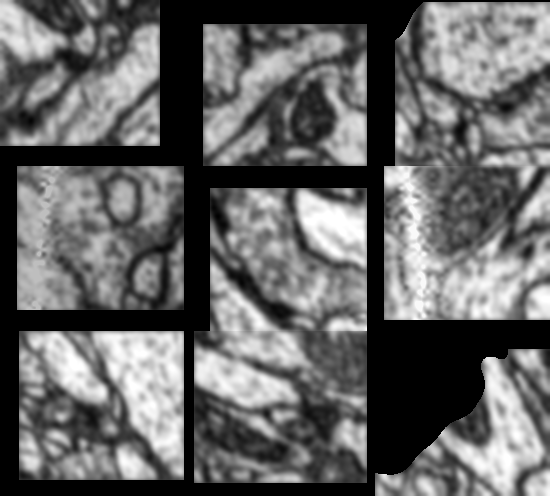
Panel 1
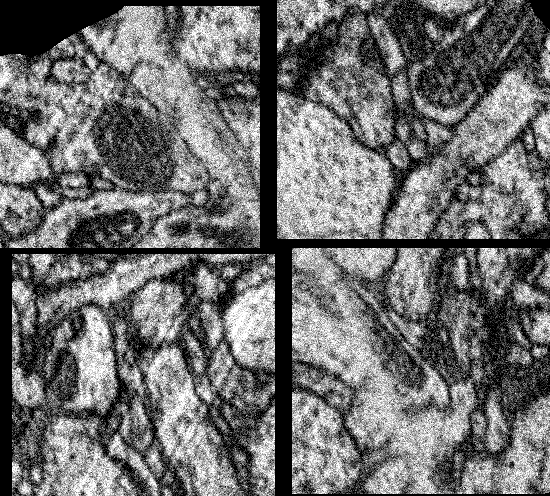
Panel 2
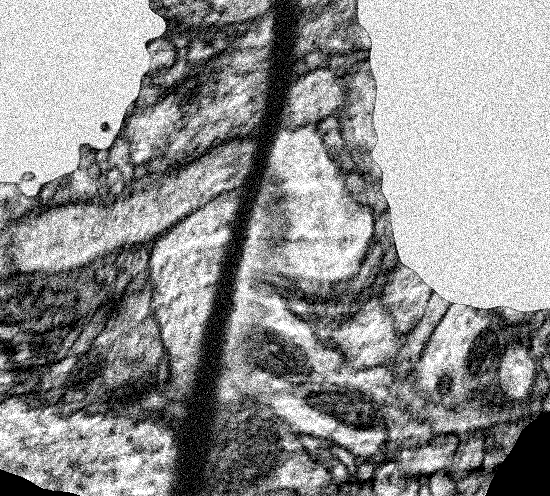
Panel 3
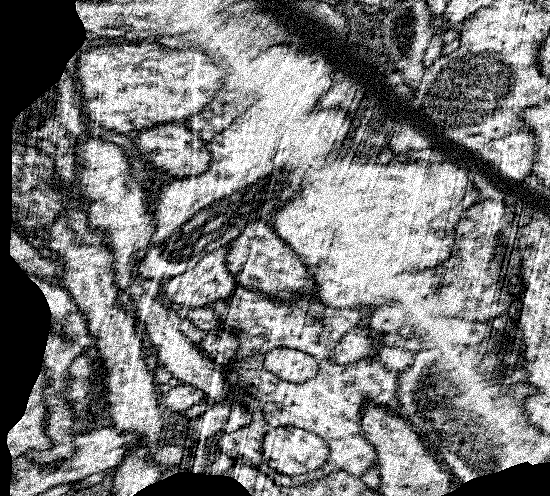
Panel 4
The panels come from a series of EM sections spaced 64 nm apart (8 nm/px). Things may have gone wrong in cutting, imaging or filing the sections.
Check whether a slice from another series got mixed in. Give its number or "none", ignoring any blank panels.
none

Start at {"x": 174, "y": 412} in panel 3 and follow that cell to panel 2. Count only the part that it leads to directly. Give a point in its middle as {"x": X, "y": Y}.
{"x": 248, "y": 91}

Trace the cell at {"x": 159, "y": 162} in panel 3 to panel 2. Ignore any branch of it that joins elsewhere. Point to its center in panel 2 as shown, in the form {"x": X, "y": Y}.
{"x": 459, "y": 278}

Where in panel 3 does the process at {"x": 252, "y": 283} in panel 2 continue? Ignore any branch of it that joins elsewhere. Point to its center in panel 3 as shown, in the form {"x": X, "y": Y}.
{"x": 267, "y": 274}

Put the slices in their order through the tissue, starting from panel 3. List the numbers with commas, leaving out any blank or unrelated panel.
3, 2, 4, 1

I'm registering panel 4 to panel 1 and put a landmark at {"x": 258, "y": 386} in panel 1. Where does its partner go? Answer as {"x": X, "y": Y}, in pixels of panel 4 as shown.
{"x": 459, "y": 5}

